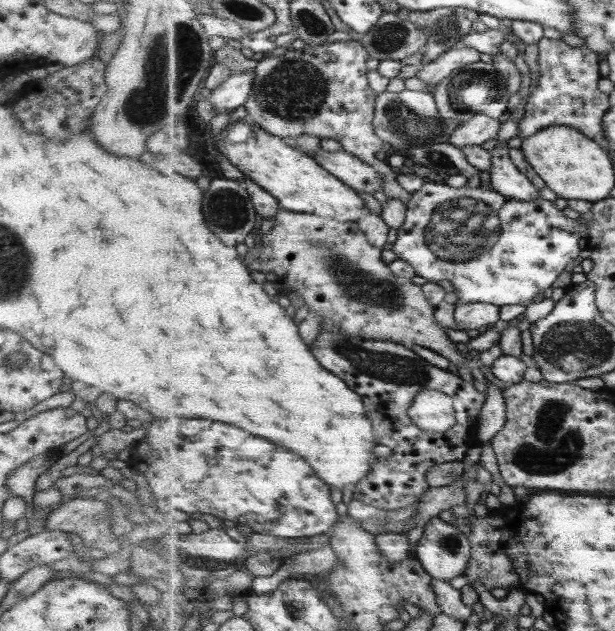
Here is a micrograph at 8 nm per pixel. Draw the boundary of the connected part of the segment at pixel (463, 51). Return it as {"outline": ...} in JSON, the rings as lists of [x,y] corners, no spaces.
{"outline":[[[464,43],[458,44],[450,51],[441,55],[436,61],[421,66],[417,77],[427,85],[440,85],[448,76],[452,76],[457,70],[464,70],[482,61],[482,53]]]}

